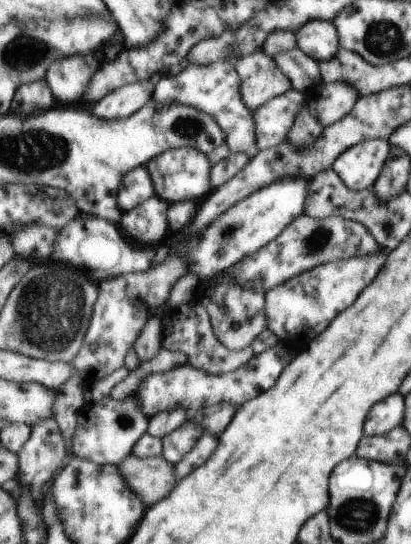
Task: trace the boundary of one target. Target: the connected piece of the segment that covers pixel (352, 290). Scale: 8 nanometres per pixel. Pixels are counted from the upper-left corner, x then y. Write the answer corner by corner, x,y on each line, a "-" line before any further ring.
368,255
360,259
341,259
340,261
318,264
303,271
288,282
279,283
265,293
265,327
281,342
289,337
298,337
308,342
316,337
324,327
346,309
356,295
376,277
384,263
384,255

